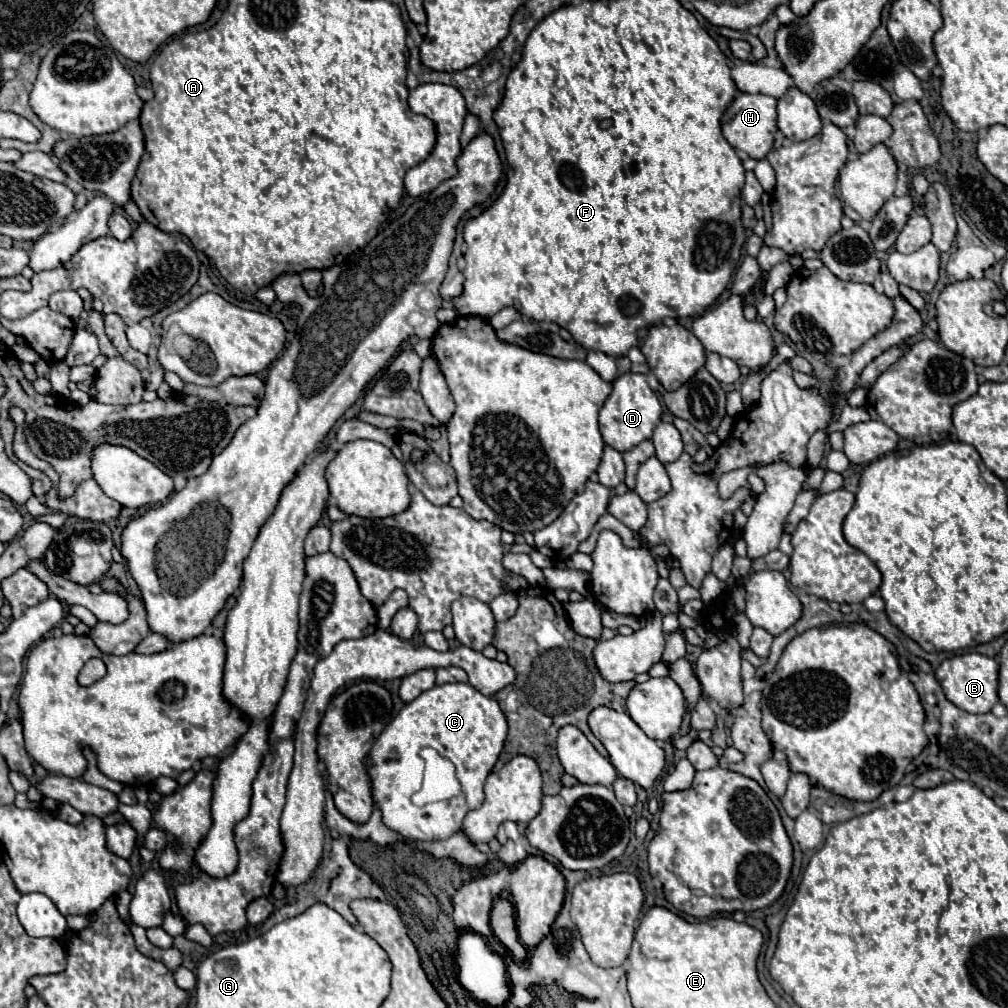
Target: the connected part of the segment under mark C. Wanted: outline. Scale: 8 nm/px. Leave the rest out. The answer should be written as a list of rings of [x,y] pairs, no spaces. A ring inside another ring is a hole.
[[[443,684],[443,686],[433,686],[431,690],[421,692],[413,702],[405,704],[401,712],[383,728],[383,732],[377,736],[373,742],[369,754],[365,756],[365,766],[367,766],[367,776],[371,780],[371,792],[373,792],[373,802],[381,812],[383,824],[401,834],[403,838],[409,840],[445,840],[457,830],[461,830],[461,822],[469,810],[475,810],[477,806],[483,804],[485,800],[485,778],[493,770],[499,752],[503,750],[503,742],[507,736],[507,720],[505,714],[501,712],[499,704],[495,698],[483,696],[479,690],[475,690],[471,684]],[[431,746],[435,748],[441,756],[449,758],[457,766],[457,778],[463,784],[465,794],[453,800],[445,802],[433,802],[423,808],[417,808],[411,804],[411,794],[419,790],[421,778],[423,778],[423,760],[419,758],[419,750]]]

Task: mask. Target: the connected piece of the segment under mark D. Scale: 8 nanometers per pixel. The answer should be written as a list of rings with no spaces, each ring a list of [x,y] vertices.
[[[625,372],[613,380],[613,392],[605,400],[603,408],[599,410],[599,430],[607,446],[613,446],[619,452],[631,450],[639,442],[653,436],[653,428],[661,422],[661,404],[653,390],[647,384],[645,374]]]

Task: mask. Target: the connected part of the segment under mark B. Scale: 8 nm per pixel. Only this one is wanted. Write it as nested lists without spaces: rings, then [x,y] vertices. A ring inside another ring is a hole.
[[[965,652],[953,658],[947,658],[941,662],[941,666],[935,670],[935,678],[941,684],[945,696],[949,702],[953,702],[957,708],[971,712],[971,714],[985,714],[991,712],[991,708],[999,702],[997,696],[997,672],[999,664],[983,654],[977,652]]]

